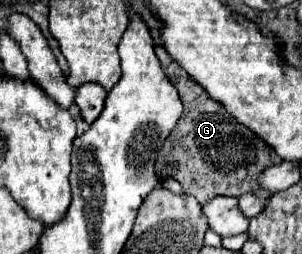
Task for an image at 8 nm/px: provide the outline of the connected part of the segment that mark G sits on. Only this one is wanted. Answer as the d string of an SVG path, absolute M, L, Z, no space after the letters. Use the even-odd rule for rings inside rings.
M176 61L168 65L166 75L180 93L184 113L178 125L172 129L170 137L166 137L158 153L156 167L162 167L164 163L170 163L170 167L180 165L176 171L176 179L182 183L188 195L194 195L200 201L200 205L216 195L240 197L242 193L258 189L256 173L282 161L274 153L274 149L270 149L254 131L250 131L230 113L226 113L226 109L218 105L218 101L210 99L208 93L196 81L192 81Z

